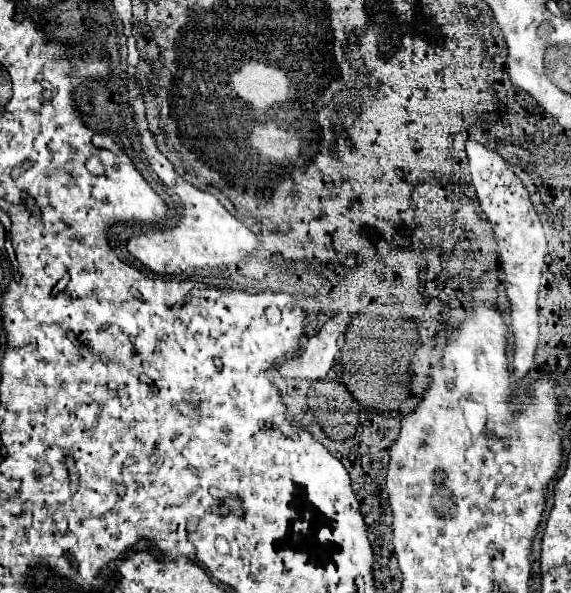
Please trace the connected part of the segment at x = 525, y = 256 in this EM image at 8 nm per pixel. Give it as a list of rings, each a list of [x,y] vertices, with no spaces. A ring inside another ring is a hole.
[[[465,140],[465,150],[469,156],[469,172],[471,182],[475,186],[477,198],[481,202],[487,220],[493,224],[493,236],[497,240],[499,266],[505,272],[503,284],[511,302],[511,332],[515,336],[515,358],[513,358],[513,374],[515,378],[523,378],[533,366],[533,354],[539,342],[539,304],[537,292],[541,286],[541,266],[547,252],[547,240],[537,216],[537,210],[527,194],[527,186],[521,178],[511,170],[511,164],[495,150],[487,148],[481,142]]]

